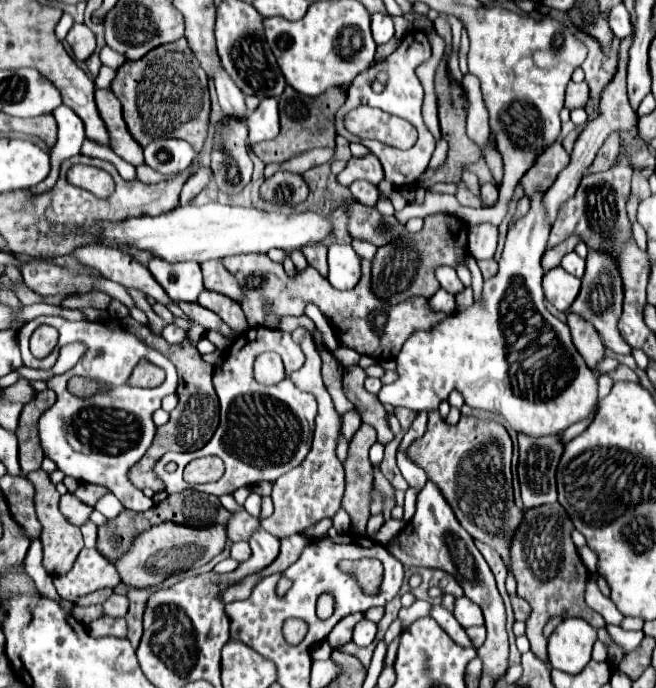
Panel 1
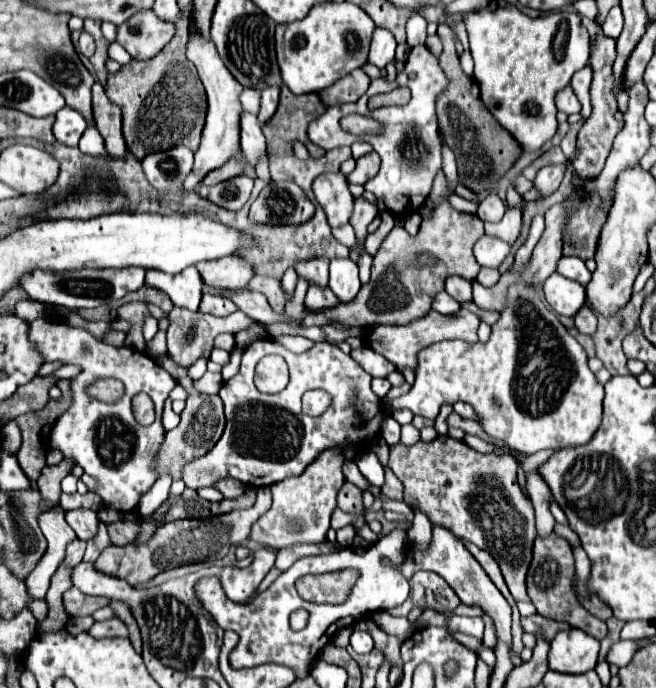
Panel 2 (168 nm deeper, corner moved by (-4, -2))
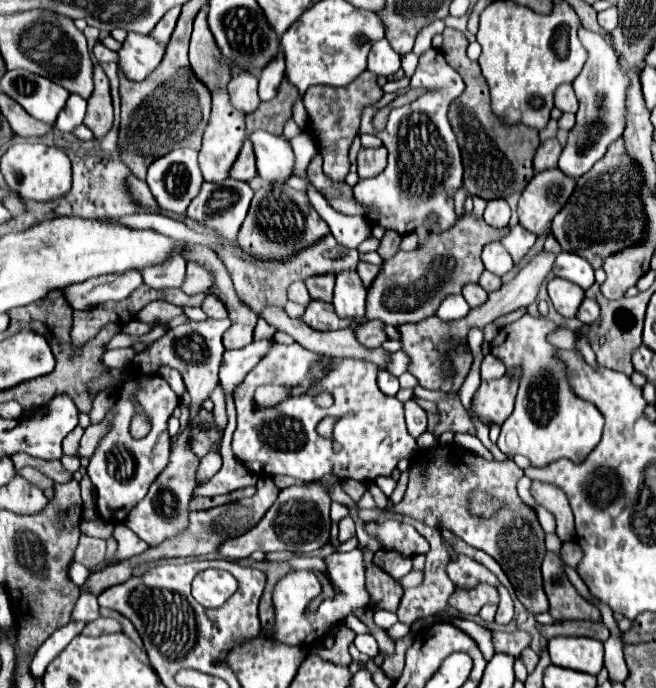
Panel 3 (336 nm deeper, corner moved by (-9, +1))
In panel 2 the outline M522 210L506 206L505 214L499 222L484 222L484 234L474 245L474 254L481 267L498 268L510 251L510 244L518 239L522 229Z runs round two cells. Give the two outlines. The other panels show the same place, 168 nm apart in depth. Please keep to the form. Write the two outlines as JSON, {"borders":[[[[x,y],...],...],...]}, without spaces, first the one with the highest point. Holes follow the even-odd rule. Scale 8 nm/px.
{"borders":[[[[506,206],[505,214],[499,222],[484,222],[484,234],[503,239],[506,243],[512,244],[518,239],[522,229],[522,210]]],[[[483,234],[474,245],[474,254],[481,267],[498,268],[510,251],[510,243],[499,237]]]]}

